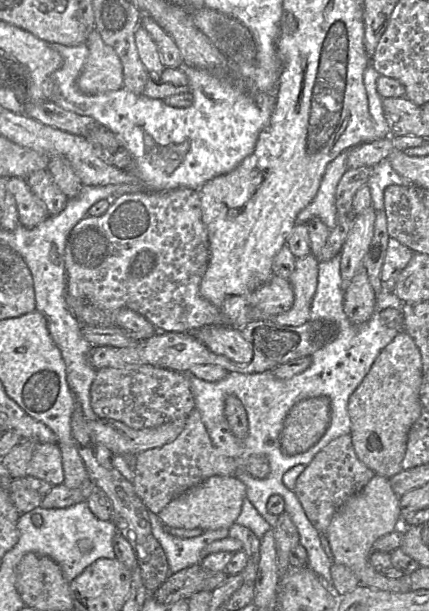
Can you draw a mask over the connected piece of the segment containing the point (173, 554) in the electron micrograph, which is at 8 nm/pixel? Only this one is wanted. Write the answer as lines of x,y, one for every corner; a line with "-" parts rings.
149,511
152,533
162,546
167,558
171,574
179,572
192,565
199,564
204,557
205,547
216,541
228,537
228,528
204,531
193,538
180,538
168,533
158,515

